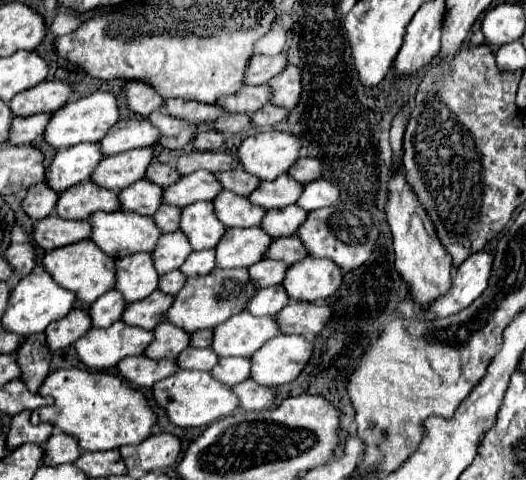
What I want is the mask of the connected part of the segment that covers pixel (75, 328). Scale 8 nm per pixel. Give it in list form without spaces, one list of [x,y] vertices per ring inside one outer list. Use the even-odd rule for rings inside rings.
[[[72,309],[60,323],[52,323],[46,331],[46,345],[50,351],[64,349],[80,339],[92,327],[86,309]]]

